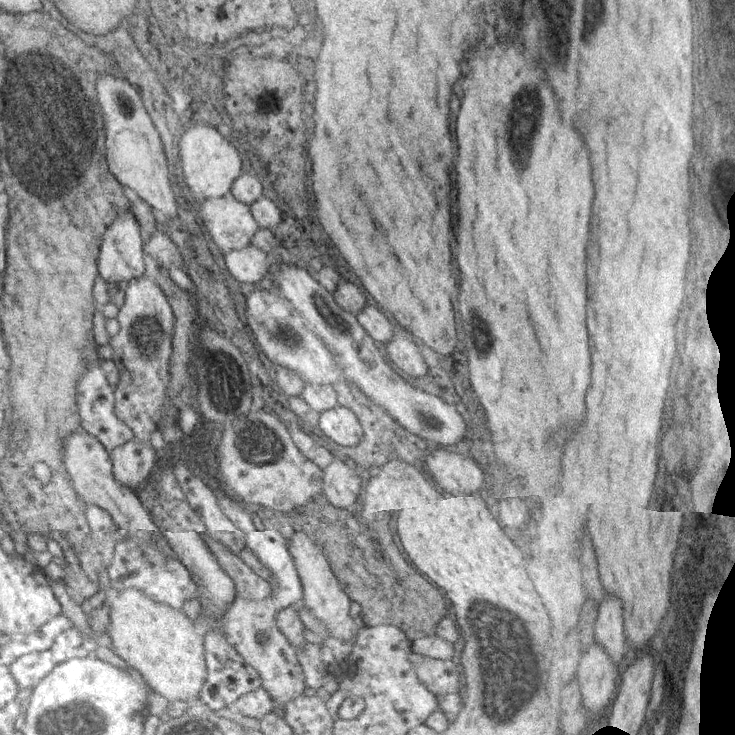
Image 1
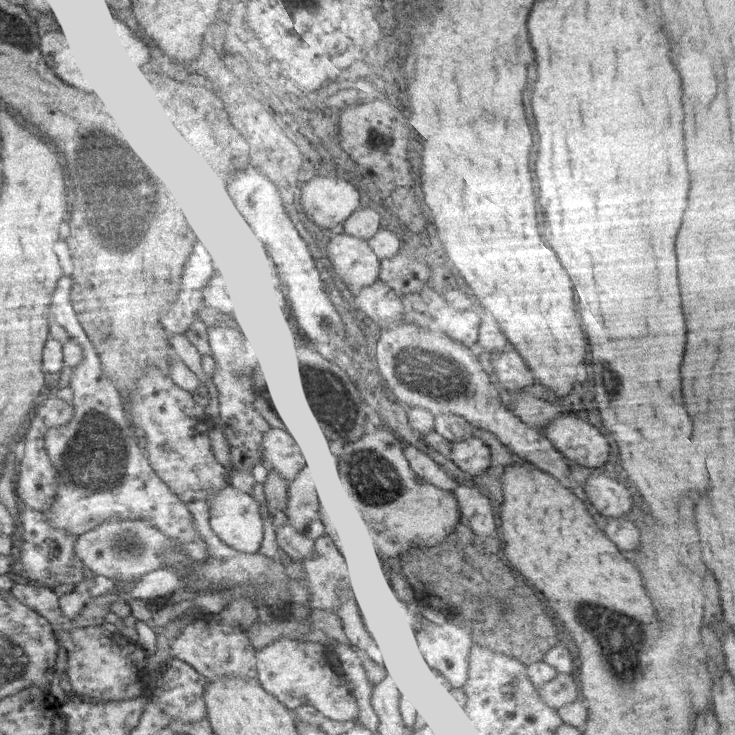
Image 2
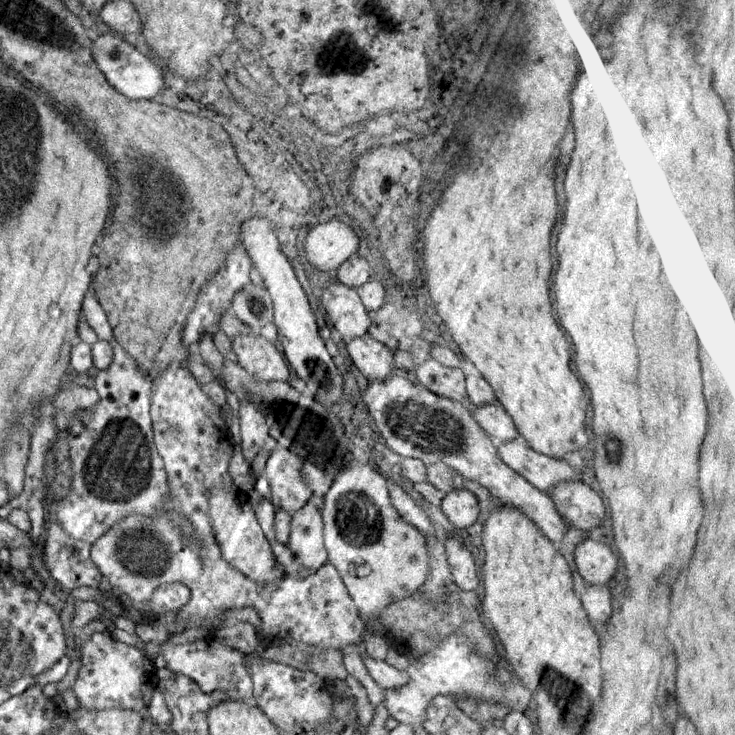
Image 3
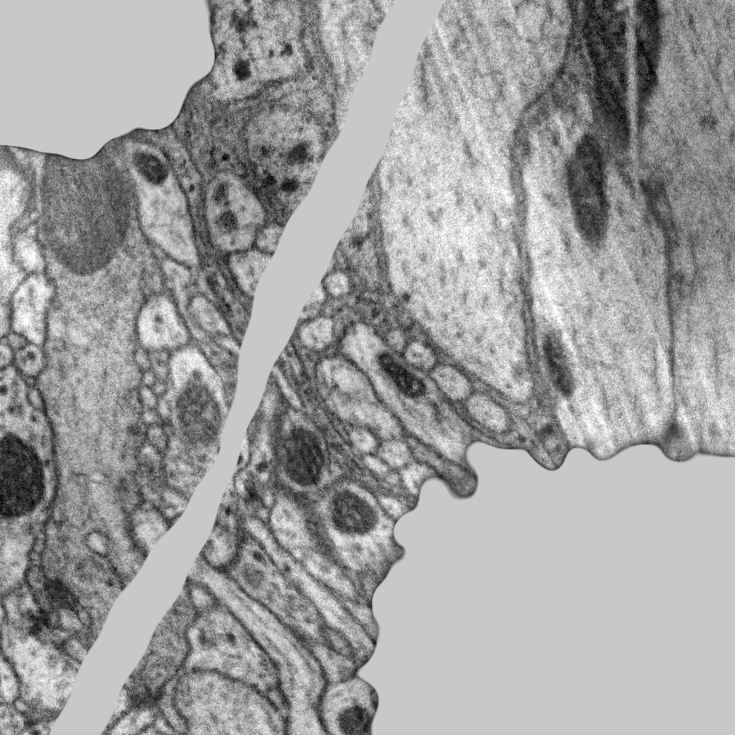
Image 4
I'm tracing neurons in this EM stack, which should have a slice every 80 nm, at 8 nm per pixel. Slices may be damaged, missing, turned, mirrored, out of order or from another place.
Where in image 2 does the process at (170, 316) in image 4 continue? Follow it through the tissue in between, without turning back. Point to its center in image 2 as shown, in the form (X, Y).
(199, 269)

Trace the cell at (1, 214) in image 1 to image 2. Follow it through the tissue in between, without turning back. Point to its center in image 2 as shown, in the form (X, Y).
(103, 476)

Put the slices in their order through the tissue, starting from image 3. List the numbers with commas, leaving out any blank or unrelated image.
3, 2, 1, 4

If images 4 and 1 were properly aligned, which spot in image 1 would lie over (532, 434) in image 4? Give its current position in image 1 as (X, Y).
(451, 384)

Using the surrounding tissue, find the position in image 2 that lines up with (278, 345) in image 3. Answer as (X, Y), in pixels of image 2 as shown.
(286, 306)

